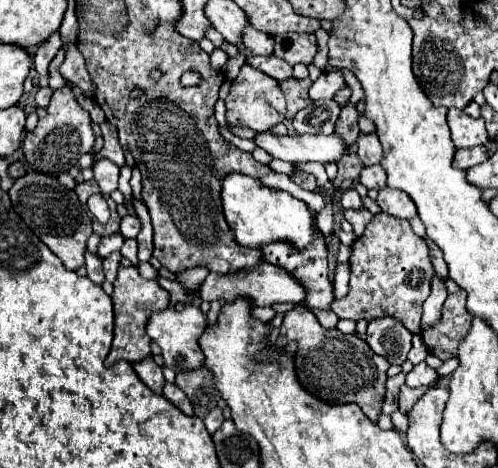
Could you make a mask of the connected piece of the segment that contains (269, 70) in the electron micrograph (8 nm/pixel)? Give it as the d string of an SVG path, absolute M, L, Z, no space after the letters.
M249 56L247 62L253 68L265 72L267 76L271 76L271 78L275 78L279 82L293 76L293 68L289 64L285 64L285 60L281 60L277 56L269 56L269 58L265 58L265 56Z

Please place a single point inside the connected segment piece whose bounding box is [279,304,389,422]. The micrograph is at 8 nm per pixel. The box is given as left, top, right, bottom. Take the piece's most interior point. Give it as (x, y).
(337, 368)

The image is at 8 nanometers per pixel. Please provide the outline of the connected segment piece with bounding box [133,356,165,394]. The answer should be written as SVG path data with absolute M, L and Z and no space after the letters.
M147 356L145 360L133 364L133 368L135 368L135 372L139 374L139 378L141 378L155 394L161 394L161 388L165 386L165 378L163 378L161 368L153 362L151 356Z

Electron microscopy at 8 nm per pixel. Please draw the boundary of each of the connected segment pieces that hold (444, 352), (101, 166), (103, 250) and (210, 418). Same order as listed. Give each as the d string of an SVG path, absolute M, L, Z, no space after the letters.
M447 280L445 286L449 296L443 304L443 318L439 324L423 332L423 342L427 344L429 352L441 360L457 354L457 348L473 322L473 316L465 308L465 292L457 288L453 280Z
M107 158L99 160L93 166L93 172L95 172L95 182L101 188L101 194L111 194L119 188L119 168L111 160Z
M111 234L111 236L105 236L105 238L101 238L101 244L99 244L99 256L101 258L105 258L105 256L109 256L111 252L115 252L115 250L121 250L121 246L123 246L123 236L121 234Z
M215 408L215 410L211 410L209 414L207 414L207 418L205 418L205 428L209 430L209 434L213 434L213 432L217 432L217 428L223 424L223 410L221 408Z

